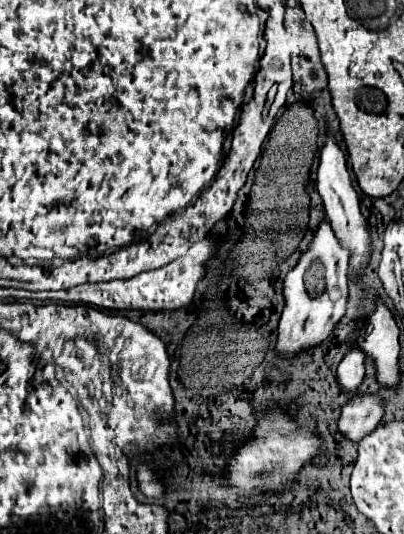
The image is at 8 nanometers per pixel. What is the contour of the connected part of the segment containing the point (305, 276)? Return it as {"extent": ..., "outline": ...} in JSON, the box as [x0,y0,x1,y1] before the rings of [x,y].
{"extent":[277,218,349,358],"outline":[[[323,218],[315,230],[307,254],[301,254],[297,266],[283,280],[285,308],[279,320],[279,340],[277,340],[279,354],[293,358],[293,354],[297,356],[305,348],[311,348],[331,336],[335,324],[345,314],[347,268],[349,268],[349,250],[341,246],[339,238],[335,238],[333,234],[329,220]]]}

